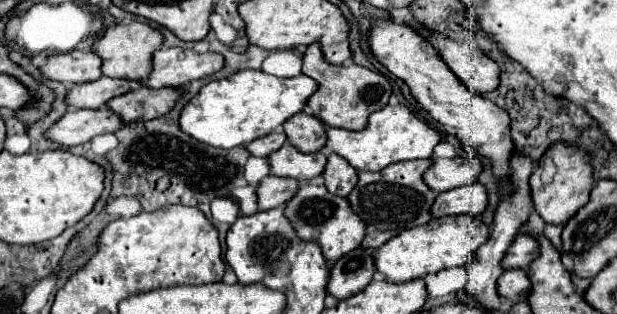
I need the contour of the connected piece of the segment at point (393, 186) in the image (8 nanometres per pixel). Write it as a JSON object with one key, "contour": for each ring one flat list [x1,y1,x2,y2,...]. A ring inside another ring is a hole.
{"contour":[[417,159,393,163,385,167,385,171,379,171,377,175,359,173,359,183,349,193,347,201,367,225,373,225,379,231,403,231,407,227,425,225,431,219,431,207,437,197,437,193,429,189,429,185,423,181,423,173,431,165,433,159]]}

